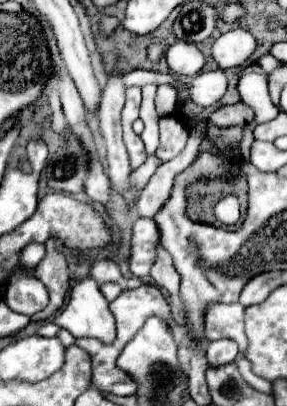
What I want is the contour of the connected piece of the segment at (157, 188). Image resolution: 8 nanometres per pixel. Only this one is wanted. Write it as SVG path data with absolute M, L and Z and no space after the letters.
M195 123L195 129L189 131L187 147L175 159L161 163L157 167L155 175L151 177L147 187L141 191L141 197L137 201L137 213L139 215L155 217L155 213L169 201L173 185L175 185L175 177L179 173L183 173L197 159L203 133L205 133L205 123Z

